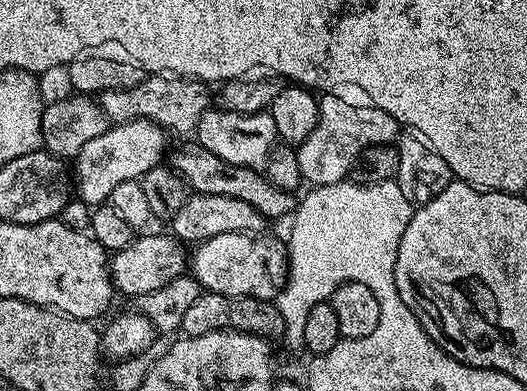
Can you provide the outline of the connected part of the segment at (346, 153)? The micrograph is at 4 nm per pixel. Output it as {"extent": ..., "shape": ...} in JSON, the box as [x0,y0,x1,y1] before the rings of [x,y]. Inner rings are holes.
{"extent":[295,92,398,186],"shape":[[[328,92],[319,99],[320,115],[318,124],[314,124],[314,132],[302,140],[300,146],[295,147],[298,156],[298,168],[301,179],[312,186],[329,186],[345,181],[351,175],[352,166],[358,160],[358,156],[366,148],[371,146],[391,146],[398,138],[398,124],[394,116],[382,112],[373,106],[350,104],[347,99],[336,92]]]}

